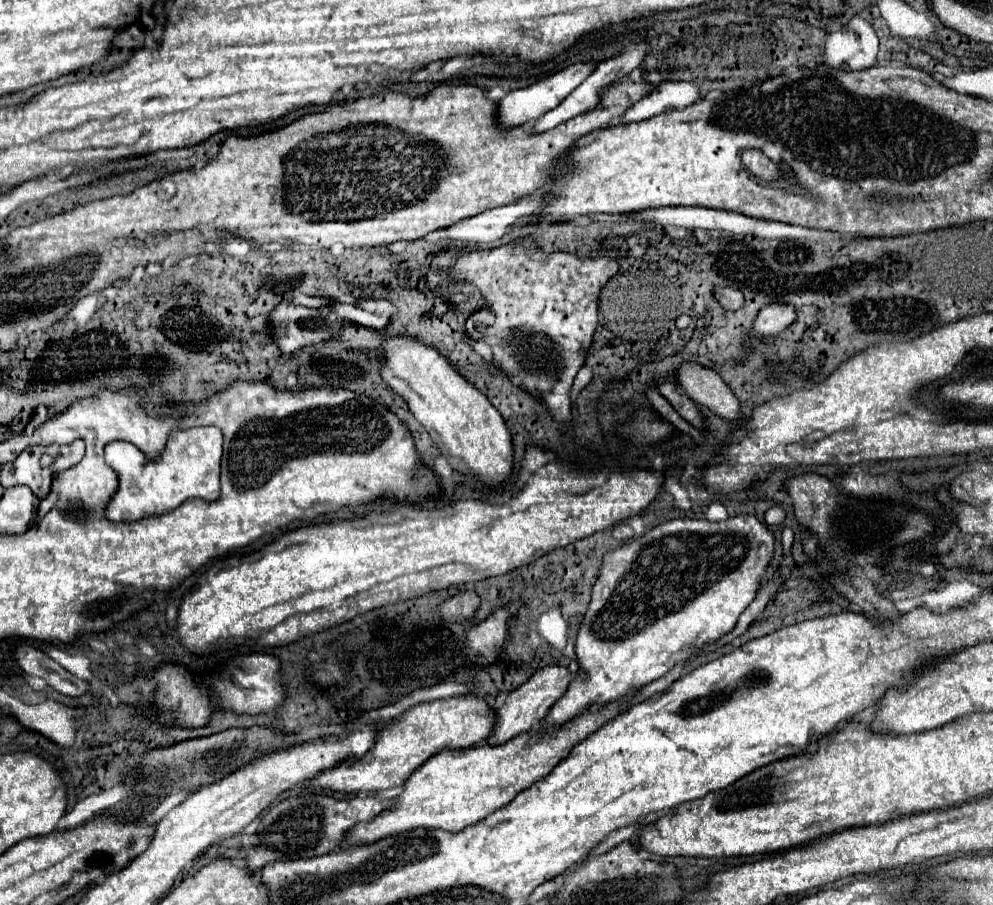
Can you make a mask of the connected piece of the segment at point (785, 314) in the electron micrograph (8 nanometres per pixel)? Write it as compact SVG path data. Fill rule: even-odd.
M767 304L757 314L747 338L773 338L795 320L795 308L787 304Z

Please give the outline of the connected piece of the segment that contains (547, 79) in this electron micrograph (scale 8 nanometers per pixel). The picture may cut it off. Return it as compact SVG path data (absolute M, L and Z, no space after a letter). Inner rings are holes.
M589 60L589 62L577 62L567 66L565 70L559 70L555 74L543 76L539 78L535 84L519 88L519 90L511 90L505 98L499 100L499 124L503 124L505 128L511 128L515 124L527 124L537 120L543 112L549 112L551 108L555 108L563 98L567 98L593 70L595 70L597 62Z

